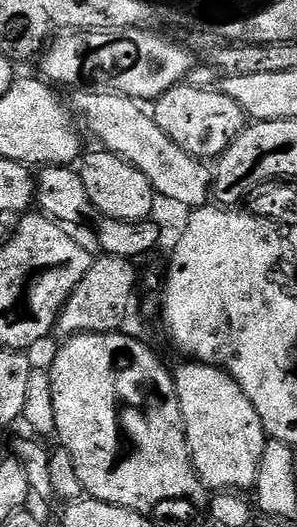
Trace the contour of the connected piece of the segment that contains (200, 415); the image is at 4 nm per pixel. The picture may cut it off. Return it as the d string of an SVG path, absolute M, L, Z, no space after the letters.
M183 362L178 369L174 369L175 389L179 395L179 405L181 406L181 414L183 421L187 427L187 445L191 451L191 464L195 467L195 472L199 476L199 480L203 483L204 489L207 490L251 490L254 489L255 479L259 473L261 466L261 454L265 454L265 446L268 442L268 434L263 428L261 418L257 414L257 410L253 410L253 402L249 402L249 398L245 398L245 390L241 390L241 386L237 386L237 382L233 382L233 378L228 372L223 372L220 368L210 368L207 364L198 362Z

